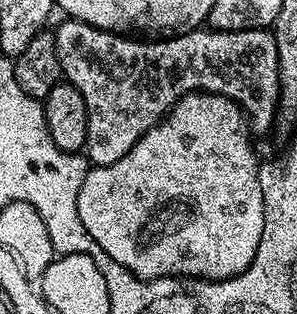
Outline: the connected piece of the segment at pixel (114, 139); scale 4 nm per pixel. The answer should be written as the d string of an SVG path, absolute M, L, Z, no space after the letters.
M63 20L59 30L54 31L56 52L60 60L62 77L70 82L81 97L89 112L85 157L92 167L108 166L149 128L153 128L187 94L220 94L231 98L249 119L249 126L256 135L270 131L275 125L275 110L279 106L279 65L277 44L270 29L261 30L213 30L200 28L187 34L164 37L162 40L140 40L135 36L124 36L118 32L99 30L84 22Z

